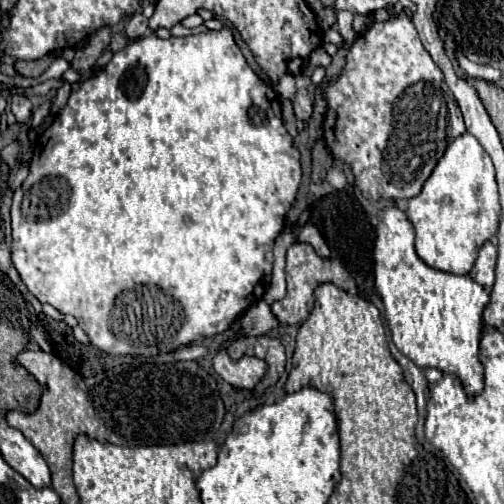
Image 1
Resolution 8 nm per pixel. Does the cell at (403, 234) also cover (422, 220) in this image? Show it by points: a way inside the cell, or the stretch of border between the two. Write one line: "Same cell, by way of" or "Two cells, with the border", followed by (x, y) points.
Two cells, with the border (404, 209), (408, 221), (412, 223), (414, 228), (415, 250), (418, 257), (426, 265), (434, 269), (455, 273), (456, 275), (469, 275)

